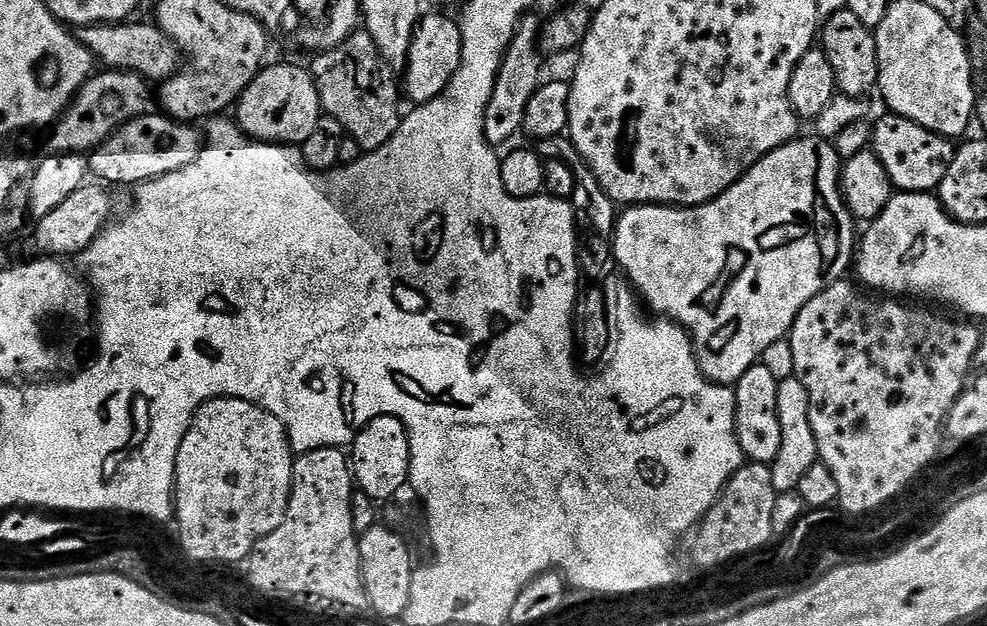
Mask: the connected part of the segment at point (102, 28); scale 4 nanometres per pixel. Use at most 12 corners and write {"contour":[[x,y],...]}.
{"contour":[[155,23],[86,24],[78,39],[105,69],[163,82],[182,53]]}

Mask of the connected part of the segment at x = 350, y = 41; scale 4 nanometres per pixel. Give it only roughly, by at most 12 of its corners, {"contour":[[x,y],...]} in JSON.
{"contour":[[357,30],[310,64],[321,109],[365,152],[388,144],[402,88]]}

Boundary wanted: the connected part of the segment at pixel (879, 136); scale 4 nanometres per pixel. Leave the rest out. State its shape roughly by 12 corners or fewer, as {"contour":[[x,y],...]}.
{"contour":[[895,114],[870,132],[893,189],[935,193],[949,137]]}

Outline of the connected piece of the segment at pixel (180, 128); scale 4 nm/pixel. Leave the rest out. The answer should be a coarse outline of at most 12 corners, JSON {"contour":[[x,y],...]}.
{"contour":[[163,114],[90,153],[105,185],[135,186],[198,158],[202,136]]}

